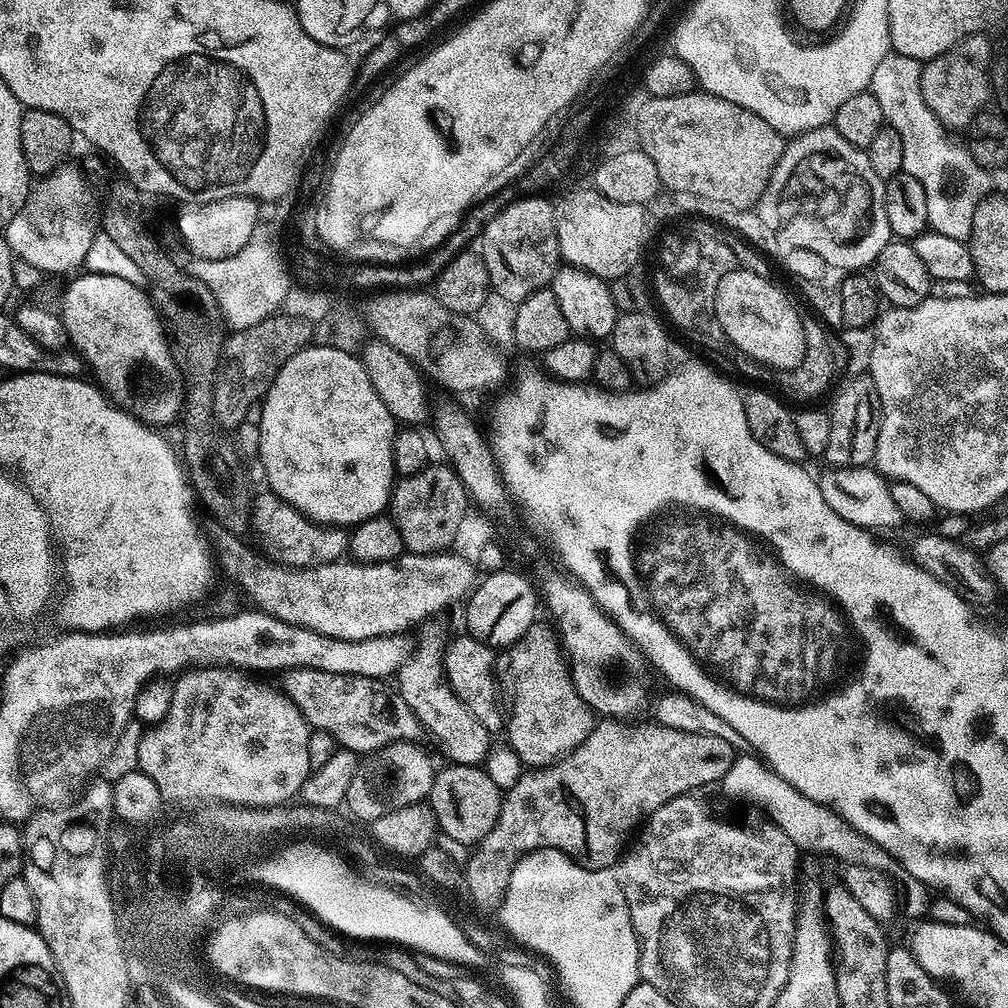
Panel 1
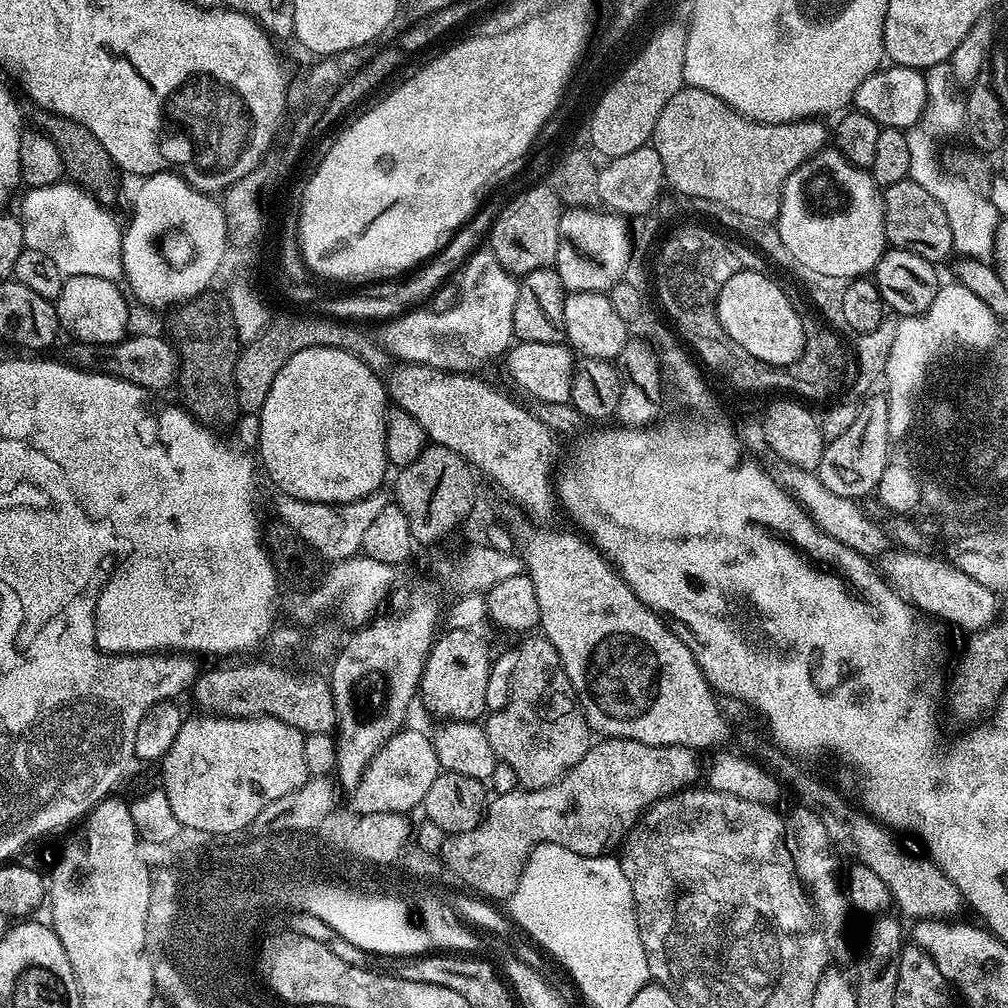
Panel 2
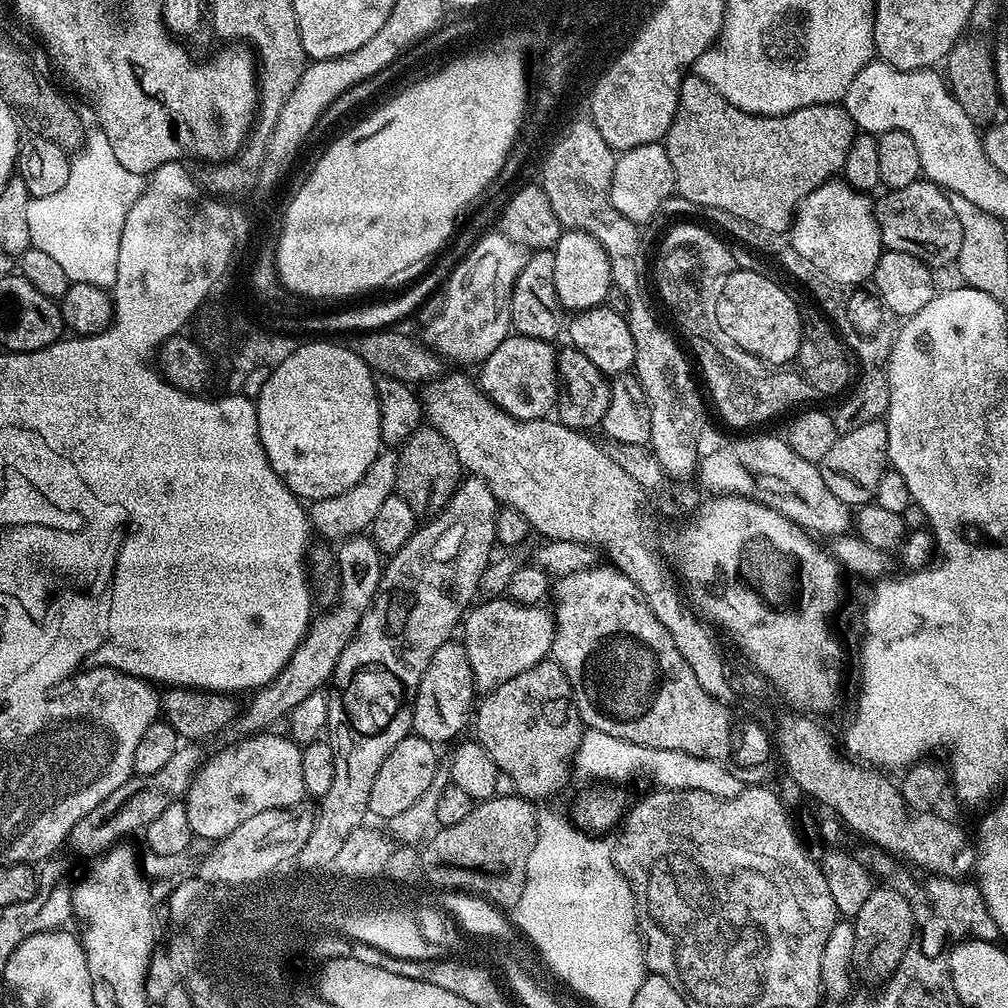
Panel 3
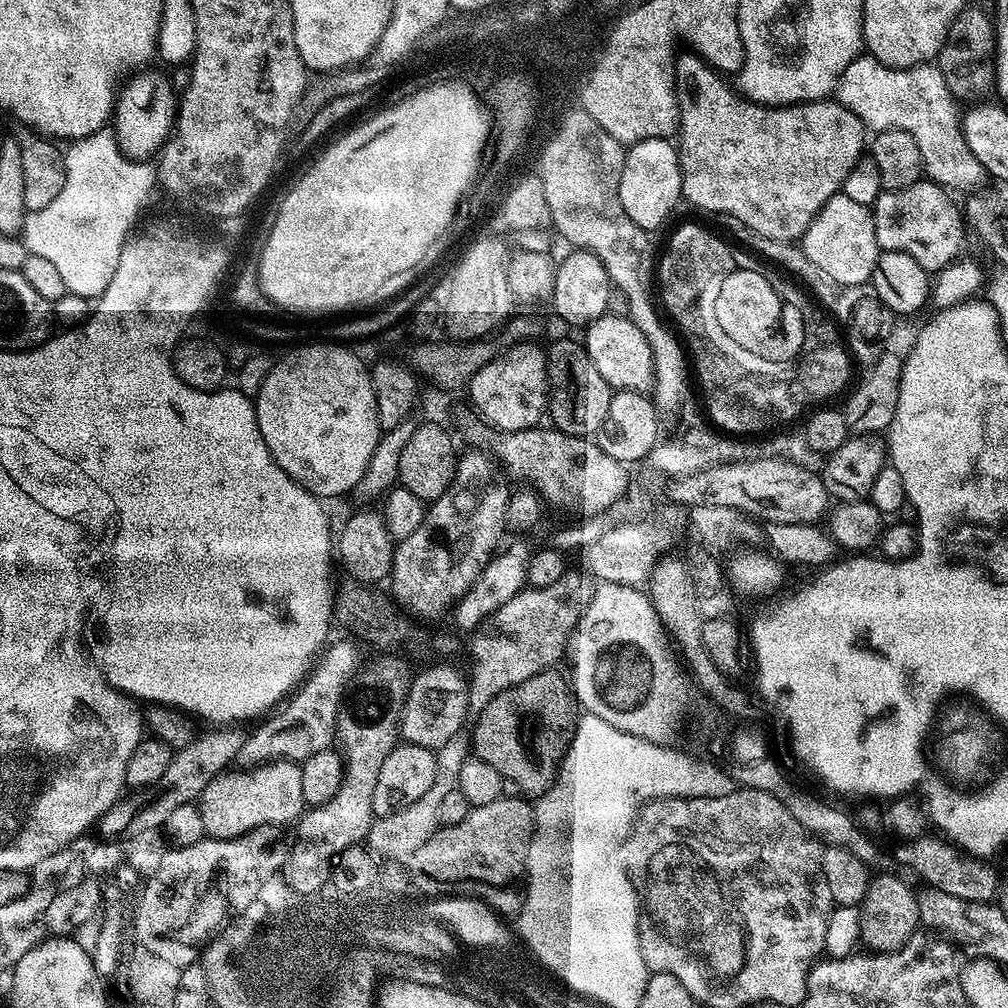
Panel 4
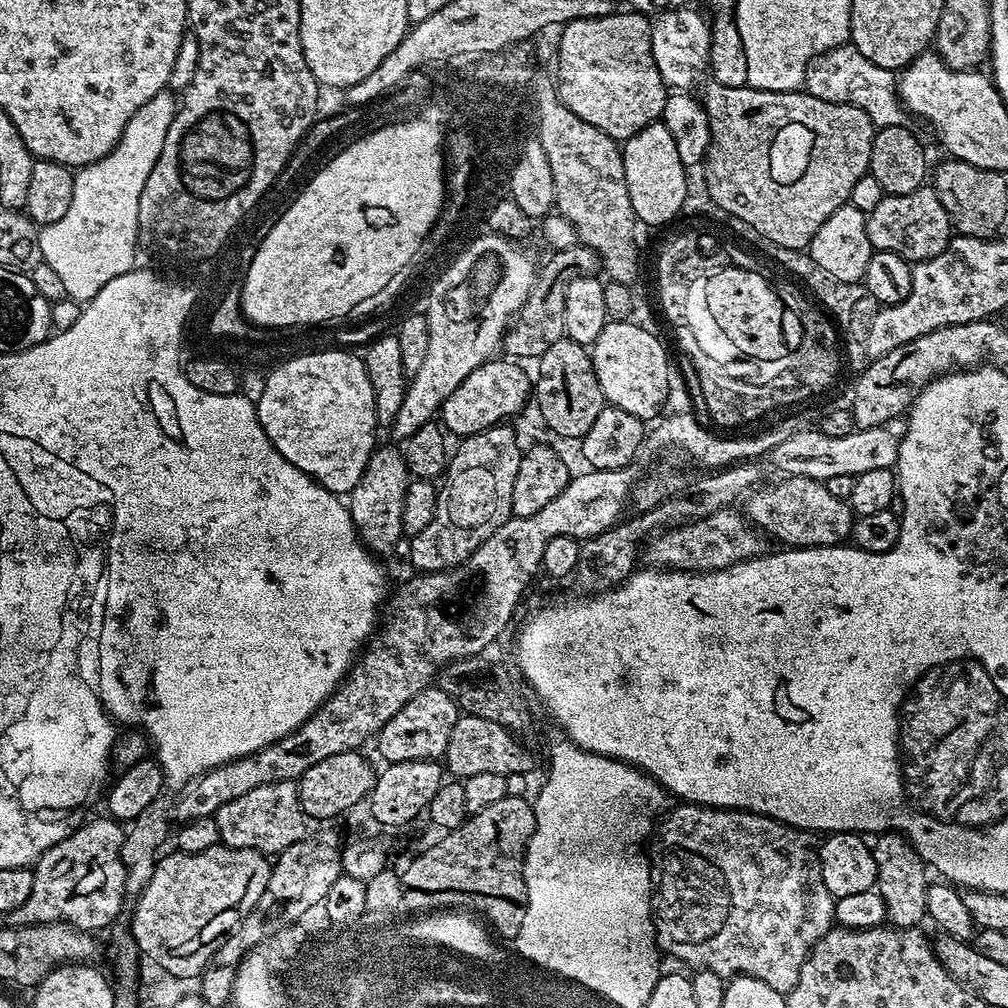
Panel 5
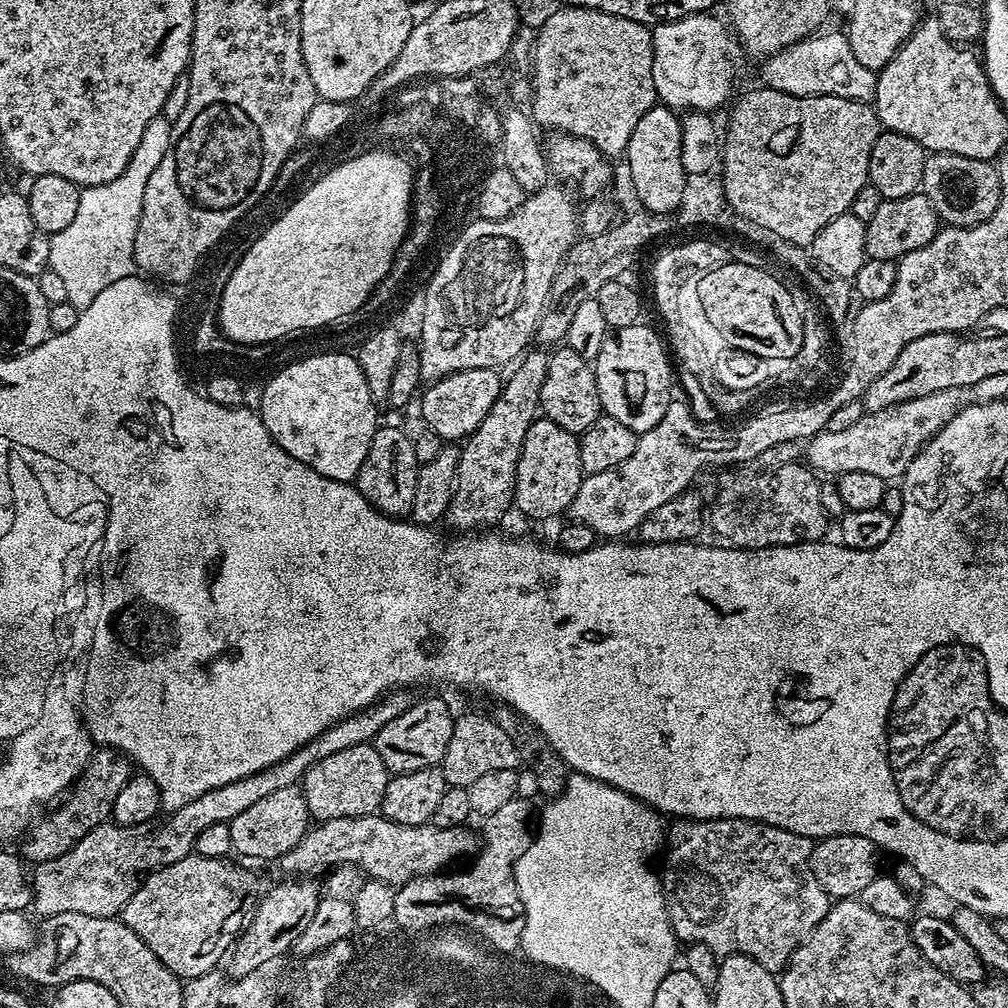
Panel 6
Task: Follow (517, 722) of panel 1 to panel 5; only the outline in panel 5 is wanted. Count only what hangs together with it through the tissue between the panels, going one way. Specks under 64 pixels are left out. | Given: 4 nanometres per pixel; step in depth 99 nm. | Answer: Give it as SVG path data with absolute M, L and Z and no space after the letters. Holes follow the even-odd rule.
M461 714L454 722L454 730L450 730L450 742L442 760L447 771L451 775L453 772L456 778L474 774L502 774L506 777L512 772L531 773L532 756L516 740L519 739L508 729L498 726L498 722Z

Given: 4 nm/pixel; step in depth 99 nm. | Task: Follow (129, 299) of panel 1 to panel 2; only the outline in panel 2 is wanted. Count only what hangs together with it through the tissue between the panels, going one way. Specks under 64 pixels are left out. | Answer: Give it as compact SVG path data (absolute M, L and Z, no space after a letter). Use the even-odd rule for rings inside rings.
M90 274L67 277L62 286L62 294L58 294L54 302L61 329L65 333L69 332L73 341L82 344L111 346L123 340L126 335L124 327L128 324L129 301L122 288L120 293L119 287L121 285L117 281L94 278Z

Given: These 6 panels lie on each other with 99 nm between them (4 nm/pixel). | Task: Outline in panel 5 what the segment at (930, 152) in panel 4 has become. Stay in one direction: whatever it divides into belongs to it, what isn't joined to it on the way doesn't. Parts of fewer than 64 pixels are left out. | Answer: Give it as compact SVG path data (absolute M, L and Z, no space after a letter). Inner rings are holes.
M846 43L830 50L825 56L818 56L808 69L806 90L814 98L822 98L835 104L858 106L880 128L905 123L906 109L898 95L898 76L893 69L874 66L858 50Z

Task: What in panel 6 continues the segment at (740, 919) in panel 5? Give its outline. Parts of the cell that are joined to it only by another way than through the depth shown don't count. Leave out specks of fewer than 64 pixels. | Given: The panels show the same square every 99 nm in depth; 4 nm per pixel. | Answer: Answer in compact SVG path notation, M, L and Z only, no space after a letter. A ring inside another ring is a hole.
M722 818L721 820L689 820L683 825L685 828L677 834L667 845L668 861L662 864L662 883L664 885L664 901L668 907L668 917L672 923L672 931L676 933L677 941L704 943L715 952L717 957L752 956L759 964L763 964L769 972L776 974L788 963L788 957L802 941L826 918L830 907L828 891L820 885L818 878L812 873L812 850L814 840L811 836L794 834L790 830L775 828L769 824L761 824L759 820L735 820Z

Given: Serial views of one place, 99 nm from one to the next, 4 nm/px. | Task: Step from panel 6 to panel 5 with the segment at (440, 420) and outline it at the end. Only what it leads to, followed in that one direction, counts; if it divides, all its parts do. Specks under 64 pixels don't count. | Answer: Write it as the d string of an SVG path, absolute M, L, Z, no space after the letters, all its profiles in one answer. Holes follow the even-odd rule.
M493 358L478 366L478 370L467 376L462 386L458 386L458 390L454 390L454 394L444 400L442 424L451 435L453 432L456 438L473 436L475 432L511 421L511 416L518 415L527 400L529 403L530 376L528 380L527 374L516 365L519 363L515 359L500 359Z

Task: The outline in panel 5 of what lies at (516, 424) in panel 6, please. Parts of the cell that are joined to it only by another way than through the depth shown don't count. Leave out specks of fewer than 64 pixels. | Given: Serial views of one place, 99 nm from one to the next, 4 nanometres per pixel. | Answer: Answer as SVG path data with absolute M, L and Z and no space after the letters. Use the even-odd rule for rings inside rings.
M507 423L496 424L473 436L463 437L460 444L455 445L446 469L446 475L439 485L434 506L434 518L422 530L422 534L411 537L412 564L420 574L444 574L447 568L459 569L468 563L468 559L480 551L482 542L498 530L506 521L513 519L512 499L514 498L514 478L518 478L518 466L522 455L522 448L516 445L516 432Z

